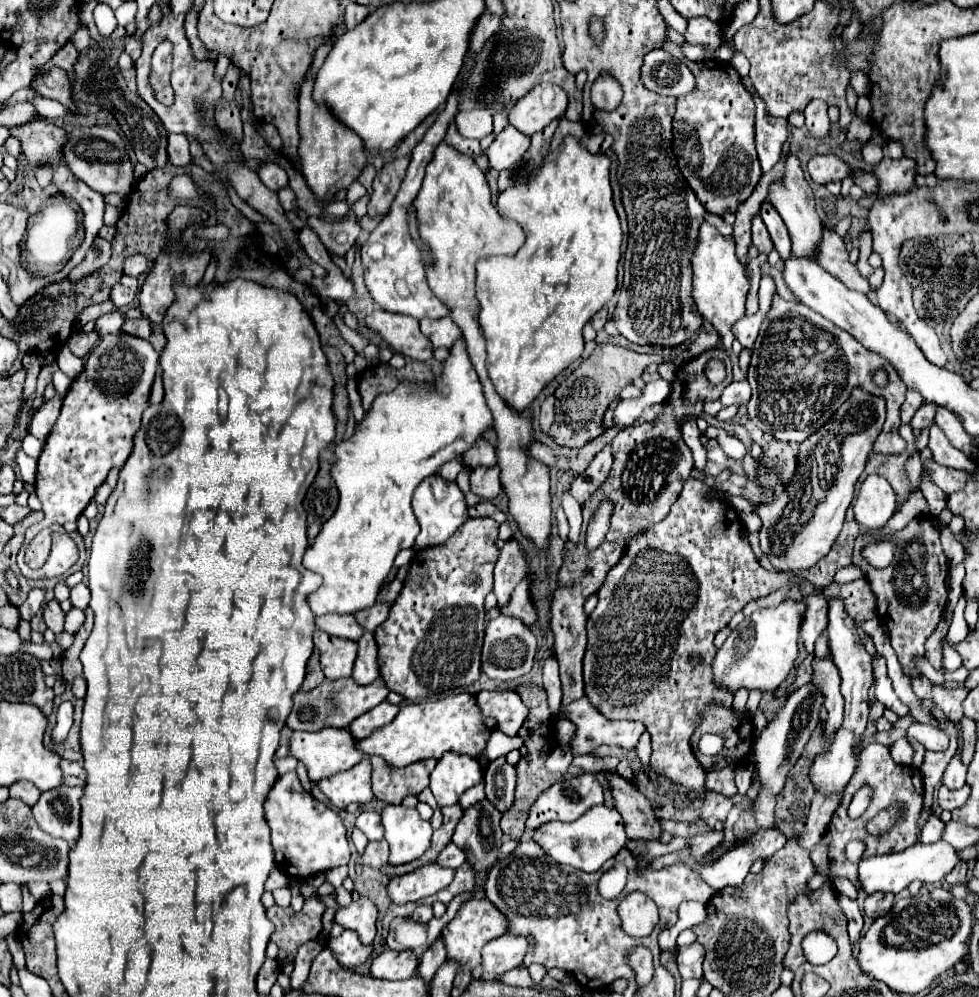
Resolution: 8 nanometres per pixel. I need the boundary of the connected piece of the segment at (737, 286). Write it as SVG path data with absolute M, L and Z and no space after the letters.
M704 223L700 227L700 241L696 247L696 253L692 257L692 269L694 269L694 289L692 297L698 307L698 313L712 323L712 327L720 333L724 347L732 347L734 333L732 327L738 319L746 315L746 299L750 291L750 279L746 275L746 269L742 267L740 259L734 253L736 243L734 237L720 235L710 223Z

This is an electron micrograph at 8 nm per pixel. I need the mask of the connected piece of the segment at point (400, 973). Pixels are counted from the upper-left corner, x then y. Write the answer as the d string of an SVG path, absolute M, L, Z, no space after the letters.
M386 949L378 957L374 957L370 975L378 979L392 979L392 981L408 979L416 973L416 965L420 965L420 961L416 961L412 953L396 953L392 949Z

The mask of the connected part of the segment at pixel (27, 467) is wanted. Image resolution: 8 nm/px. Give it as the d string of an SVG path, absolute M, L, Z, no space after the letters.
M18 449L16 453L16 463L20 467L20 473L22 473L22 479L26 483L34 483L34 477L36 477L36 459L32 457L26 457L26 453L22 449Z

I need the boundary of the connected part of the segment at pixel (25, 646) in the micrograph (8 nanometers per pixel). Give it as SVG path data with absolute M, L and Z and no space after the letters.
M22 641L22 651L38 657L38 659L53 659L53 651L48 645L32 643L32 641Z

